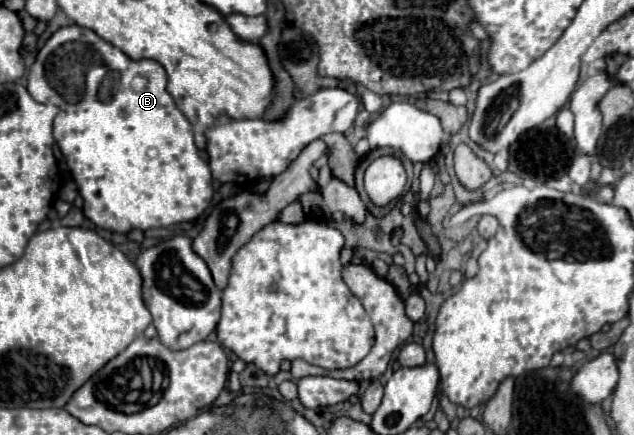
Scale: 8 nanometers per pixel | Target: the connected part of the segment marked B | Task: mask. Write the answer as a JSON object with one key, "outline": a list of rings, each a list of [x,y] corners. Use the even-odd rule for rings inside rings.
{"outline":[[[69,25],[63,29],[67,31],[67,37],[59,41],[61,45],[57,47],[63,47],[59,51],[63,51],[67,59],[61,61],[61,69],[57,59],[53,59],[53,63],[49,59],[49,71],[45,63],[33,65],[29,69],[27,89],[33,99],[59,107],[59,115],[53,123],[53,135],[61,153],[65,155],[79,195],[85,201],[83,215],[97,229],[107,229],[113,233],[129,233],[133,229],[147,231],[153,227],[169,227],[201,217],[211,205],[215,185],[209,165],[201,159],[201,153],[193,141],[191,123],[177,109],[173,97],[167,91],[167,73],[163,65],[147,59],[131,61],[121,49],[101,39],[91,29],[79,25]],[[93,67],[103,71],[103,79],[97,83],[97,87],[89,87],[85,81],[87,71]]]}

